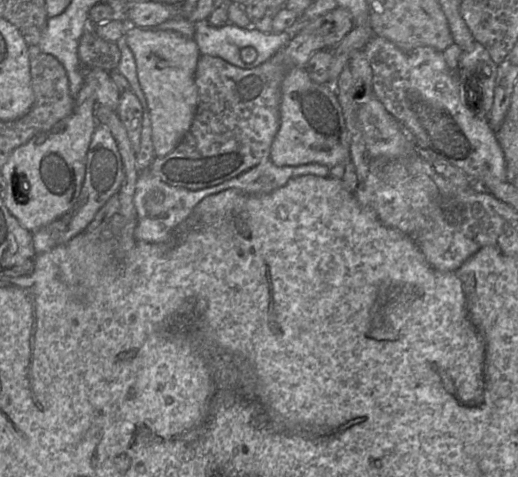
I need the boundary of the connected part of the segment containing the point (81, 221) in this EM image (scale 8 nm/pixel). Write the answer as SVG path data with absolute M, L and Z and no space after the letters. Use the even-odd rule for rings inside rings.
M97 125L86 154L85 175L79 196L67 213L32 233L32 242L36 254L42 254L56 246L65 244L84 232L97 211L110 197L118 193L123 179L124 171L117 143L106 126Z

